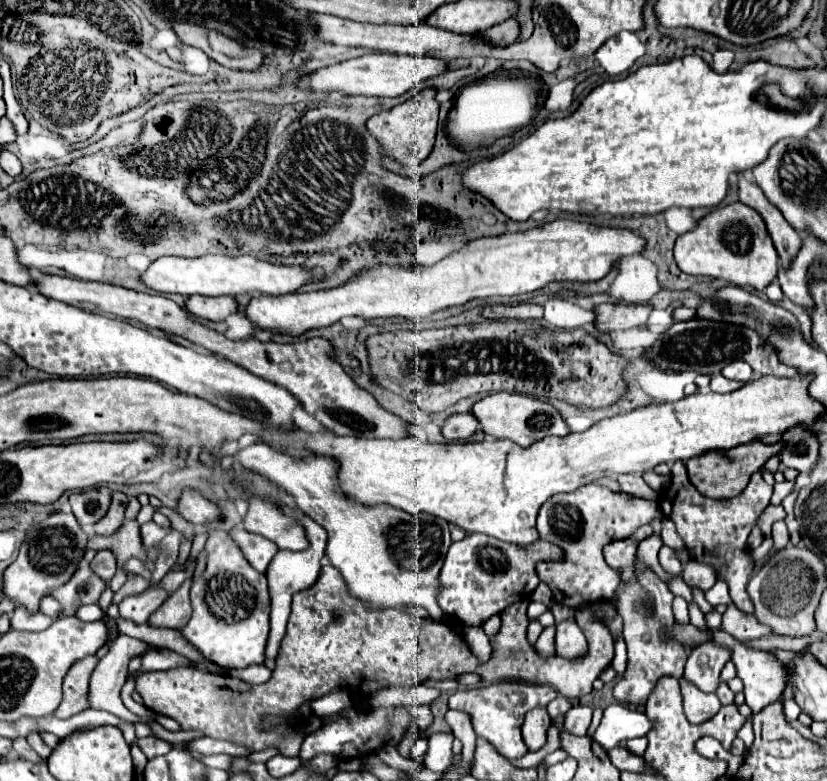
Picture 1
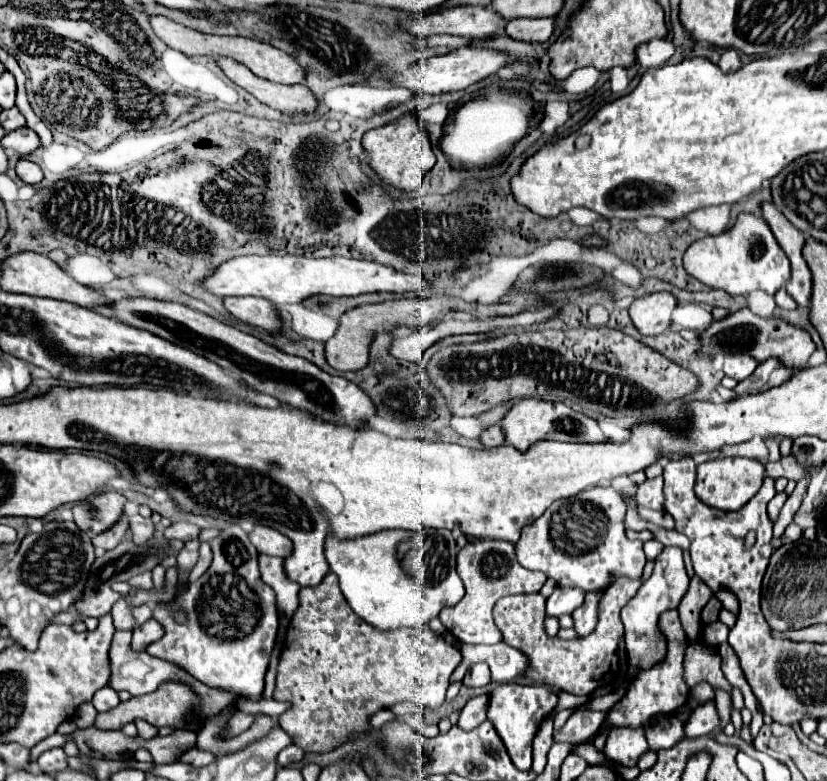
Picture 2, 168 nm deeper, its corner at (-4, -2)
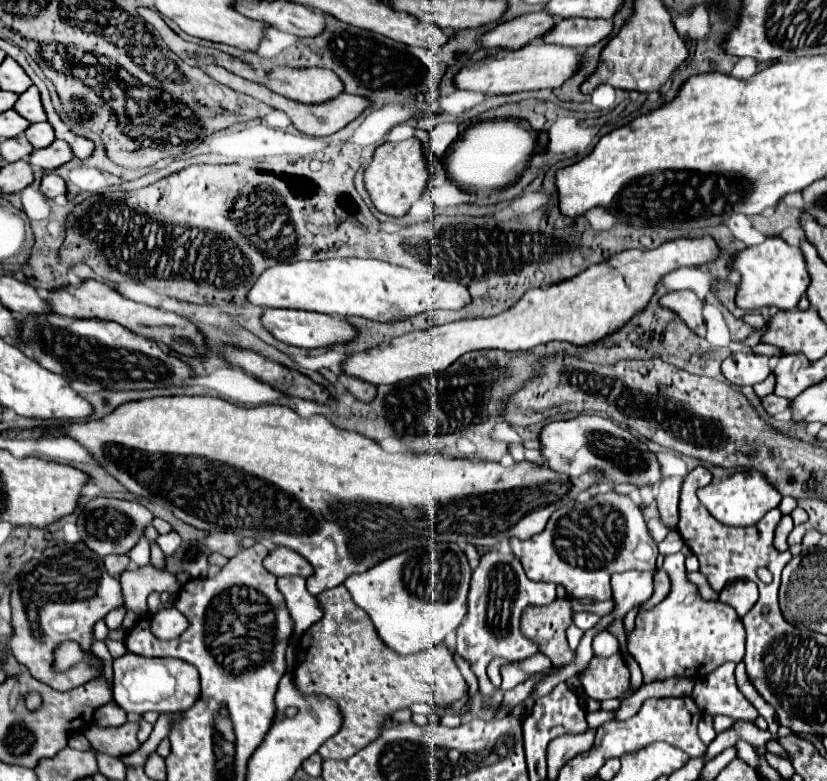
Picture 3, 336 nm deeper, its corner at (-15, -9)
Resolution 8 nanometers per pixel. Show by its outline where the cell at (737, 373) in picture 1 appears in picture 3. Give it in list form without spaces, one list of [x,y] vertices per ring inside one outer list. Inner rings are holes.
[[[746,351],[732,353],[722,363],[722,373],[732,385],[738,385],[738,387],[756,385],[770,375],[768,357],[746,353]]]

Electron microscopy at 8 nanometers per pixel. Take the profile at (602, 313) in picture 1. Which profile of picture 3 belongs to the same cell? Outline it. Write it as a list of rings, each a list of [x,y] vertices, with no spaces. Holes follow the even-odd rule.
[[[672,291],[666,293],[664,297],[660,297],[658,305],[662,309],[668,309],[672,313],[676,313],[688,329],[692,329],[696,335],[704,335],[704,321],[702,321],[702,307],[704,301],[700,301],[696,297],[694,291]]]

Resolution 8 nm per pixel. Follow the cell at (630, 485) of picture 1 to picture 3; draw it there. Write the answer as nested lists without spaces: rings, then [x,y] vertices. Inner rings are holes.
[[[668,477],[658,485],[656,493],[656,505],[660,519],[666,527],[678,525],[678,495],[680,495],[682,477]]]

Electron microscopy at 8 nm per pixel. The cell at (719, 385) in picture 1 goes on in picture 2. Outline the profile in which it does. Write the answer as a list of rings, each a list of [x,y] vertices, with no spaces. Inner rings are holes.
[[[769,358],[769,360],[761,362],[749,378],[741,380],[735,390],[737,390],[737,394],[759,394],[769,388],[781,386],[795,372],[797,370],[789,370],[789,366],[785,366],[779,358]]]

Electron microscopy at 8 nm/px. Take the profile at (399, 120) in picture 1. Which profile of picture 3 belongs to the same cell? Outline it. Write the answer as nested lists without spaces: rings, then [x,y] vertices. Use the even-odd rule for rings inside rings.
[[[412,137],[400,143],[382,143],[374,151],[374,159],[364,171],[364,183],[372,197],[372,203],[380,213],[386,213],[390,217],[402,217],[408,213],[408,209],[422,197],[430,183],[430,165],[426,157],[426,149],[420,139]]]

